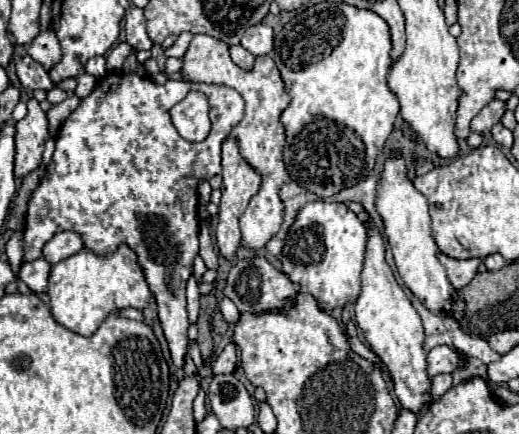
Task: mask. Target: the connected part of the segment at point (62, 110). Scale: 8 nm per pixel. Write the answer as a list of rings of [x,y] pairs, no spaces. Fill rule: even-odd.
[[[74,95],[74,97],[66,97],[62,103],[50,107],[50,111],[46,113],[46,117],[48,117],[48,125],[50,125],[50,135],[52,135],[52,137],[56,137],[56,133],[58,133],[58,129],[60,129],[62,121],[64,121],[78,105],[80,105],[80,99]]]

